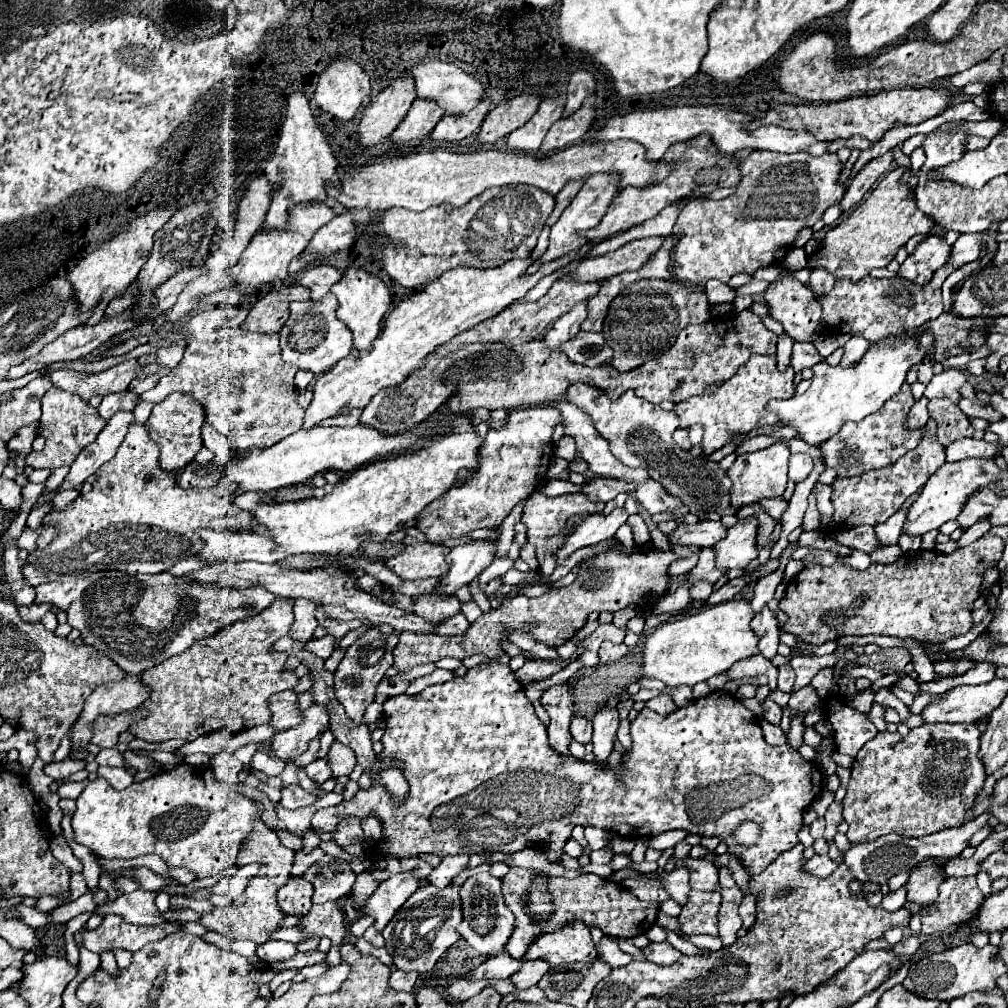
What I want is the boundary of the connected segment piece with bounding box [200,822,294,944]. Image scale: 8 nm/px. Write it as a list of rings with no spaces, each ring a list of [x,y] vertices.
[[[258,822],[252,832],[252,838],[244,844],[244,848],[238,854],[238,866],[244,866],[250,862],[262,862],[262,870],[254,878],[254,882],[250,882],[250,886],[246,888],[244,898],[234,900],[226,908],[212,908],[212,912],[202,914],[200,922],[230,940],[242,938],[242,940],[252,940],[256,944],[264,944],[270,940],[270,934],[278,930],[278,922],[284,918],[284,914],[278,910],[278,904],[276,904],[276,892],[290,878],[294,850],[280,846],[278,836],[264,822]]]

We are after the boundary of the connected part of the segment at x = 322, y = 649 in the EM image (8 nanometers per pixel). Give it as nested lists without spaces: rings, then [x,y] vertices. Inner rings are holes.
[[[324,636],[320,640],[308,640],[306,642],[306,650],[310,650],[316,656],[320,656],[322,660],[328,660],[332,650],[334,650],[334,638],[332,636]]]

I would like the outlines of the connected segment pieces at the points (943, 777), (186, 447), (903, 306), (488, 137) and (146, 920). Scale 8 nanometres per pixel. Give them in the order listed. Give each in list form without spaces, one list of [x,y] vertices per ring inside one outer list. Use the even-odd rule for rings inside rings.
[[[934,724],[934,726],[920,726],[920,728],[914,728],[908,736],[900,736],[898,732],[882,732],[878,734],[876,738],[872,738],[870,742],[866,742],[860,750],[860,754],[854,758],[854,764],[850,768],[852,776],[850,776],[850,782],[846,786],[848,794],[846,798],[842,800],[844,802],[844,820],[848,822],[848,840],[850,842],[872,842],[884,834],[890,834],[890,832],[896,832],[896,834],[906,834],[908,838],[922,838],[926,834],[934,834],[934,832],[940,832],[940,830],[946,830],[946,828],[958,828],[970,820],[974,820],[974,816],[968,812],[974,802],[976,802],[976,796],[978,792],[982,790],[984,786],[984,780],[986,780],[986,770],[984,770],[984,764],[978,756],[978,750],[980,750],[980,730],[976,728],[976,724]]]
[[[174,392],[166,400],[158,402],[146,422],[150,438],[160,446],[160,466],[168,472],[178,472],[184,466],[188,466],[194,456],[198,454],[202,442],[200,442],[200,428],[204,420],[204,408],[198,400],[194,400],[188,394]]]
[[[988,232],[982,234],[962,234],[954,242],[954,254],[950,262],[934,274],[934,278],[926,284],[914,284],[904,278],[872,278],[866,276],[858,282],[852,282],[848,277],[838,278],[834,288],[828,294],[816,296],[816,300],[822,306],[822,318],[820,322],[824,324],[826,330],[838,332],[838,334],[850,334],[850,336],[864,336],[870,344],[886,338],[888,334],[904,332],[904,330],[916,330],[928,320],[938,318],[944,308],[942,308],[942,284],[960,266],[978,260],[980,254],[980,240],[986,240]]]
[[[520,94],[492,108],[478,132],[478,142],[494,144],[496,140],[524,126],[536,114],[540,100],[540,94]]]
[[[138,888],[130,894],[122,894],[120,898],[112,900],[112,902],[100,904],[94,910],[94,914],[100,914],[100,916],[118,914],[130,924],[144,924],[144,926],[152,926],[152,924],[162,922],[160,912],[154,906],[154,892],[148,892],[142,888]]]

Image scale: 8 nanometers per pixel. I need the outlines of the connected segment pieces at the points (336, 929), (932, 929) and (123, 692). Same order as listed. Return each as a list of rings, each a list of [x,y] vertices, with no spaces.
[[[326,902],[326,904],[314,904],[310,914],[306,914],[296,924],[304,936],[326,936],[332,940],[332,948],[326,956],[326,962],[330,966],[340,964],[340,946],[346,938],[346,926],[340,910],[340,902]]]
[[[976,876],[944,878],[944,882],[940,884],[938,892],[940,892],[940,894],[938,894],[938,898],[936,898],[936,902],[934,902],[934,906],[936,906],[934,912],[922,914],[922,910],[924,910],[926,906],[916,904],[916,902],[906,902],[906,904],[904,904],[904,908],[910,910],[910,914],[920,914],[920,920],[922,920],[922,936],[954,934],[954,932],[958,930],[958,926],[970,922],[970,920],[978,914],[982,902],[986,900],[986,896],[984,896],[984,894],[978,890],[978,886],[976,886]]]
[[[126,674],[118,682],[108,682],[98,686],[90,698],[78,722],[72,728],[72,750],[84,750],[90,742],[90,722],[98,718],[98,714],[122,714],[126,710],[142,706],[142,702],[150,696],[152,688],[142,682],[142,674]]]

